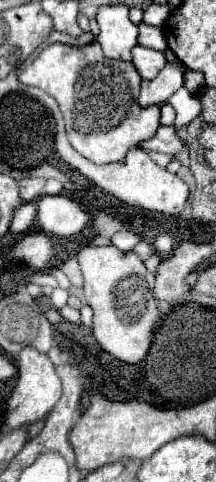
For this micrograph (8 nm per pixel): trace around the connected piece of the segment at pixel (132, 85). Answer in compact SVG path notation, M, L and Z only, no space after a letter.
M97 42L85 46L51 44L19 74L19 80L45 90L57 100L71 146L95 164L123 160L127 150L153 138L159 128L161 108L141 108L137 102L141 76L135 66L131 62L103 58Z

